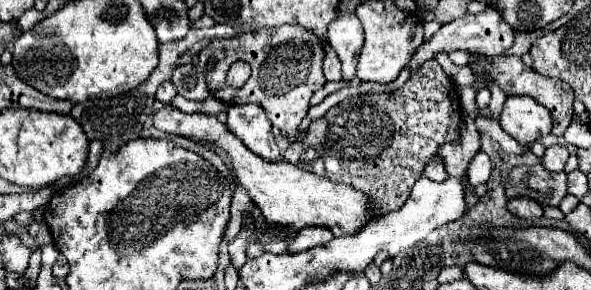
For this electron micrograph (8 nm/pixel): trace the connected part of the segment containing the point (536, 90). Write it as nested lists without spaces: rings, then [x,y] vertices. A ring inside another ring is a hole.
[[[471,55],[469,57],[469,67],[473,71],[487,71],[497,83],[499,87],[507,93],[507,95],[529,95],[535,101],[539,101],[541,105],[545,105],[551,111],[553,117],[553,135],[561,137],[565,133],[565,129],[571,123],[571,111],[573,111],[573,89],[569,89],[563,81],[559,79],[551,79],[551,77],[543,77],[533,69],[527,69],[521,61],[521,57],[483,57],[483,55]]]

